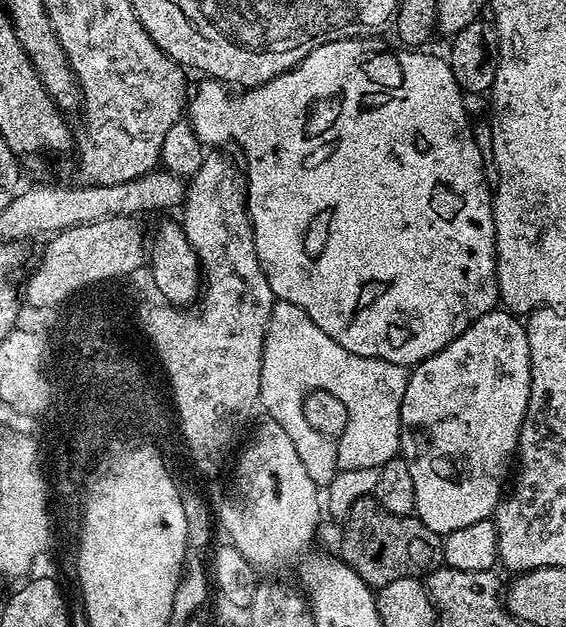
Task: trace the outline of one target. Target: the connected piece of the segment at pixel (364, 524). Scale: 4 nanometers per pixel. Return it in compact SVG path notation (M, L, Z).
M381 513L378 520L374 514L358 518L350 523L339 557L363 582L373 588L390 584L390 580L424 576L441 561L442 538L415 516L398 517L390 513Z

